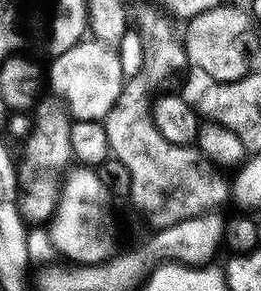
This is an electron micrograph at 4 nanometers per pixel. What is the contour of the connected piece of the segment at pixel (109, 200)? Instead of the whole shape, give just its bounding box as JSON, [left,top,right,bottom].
[48,167,119,265]

